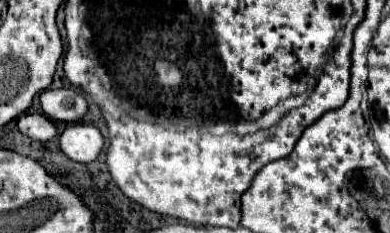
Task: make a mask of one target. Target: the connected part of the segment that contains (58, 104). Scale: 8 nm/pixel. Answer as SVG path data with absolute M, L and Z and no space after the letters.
M72 89L42 91L40 93L40 107L50 119L64 121L64 123L80 121L88 109L84 95L78 91L72 91Z

